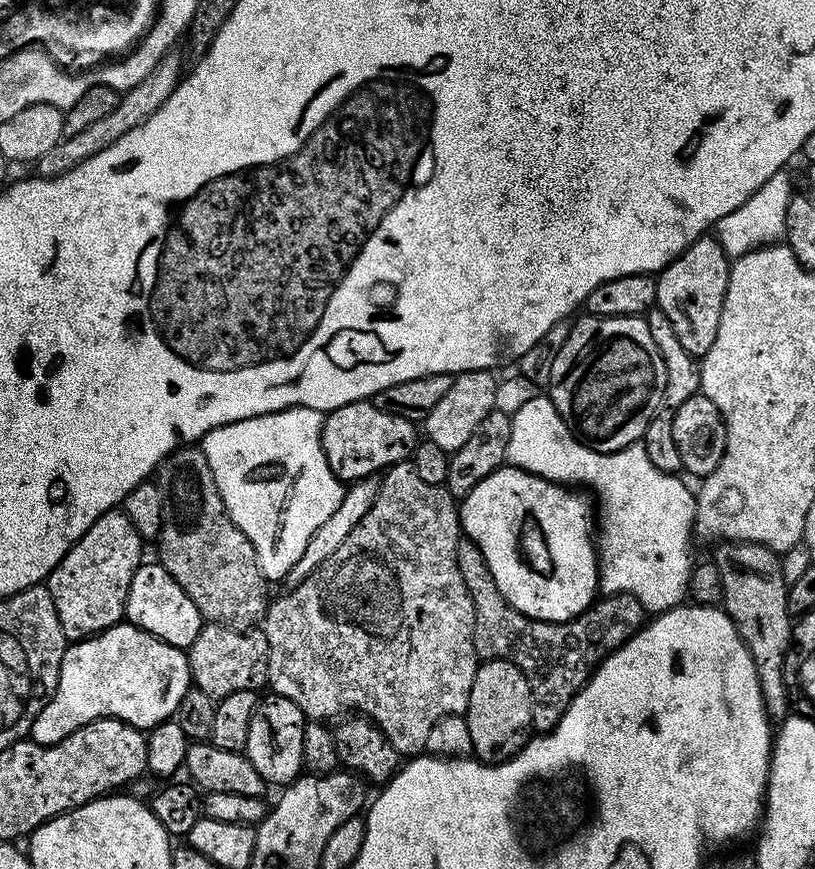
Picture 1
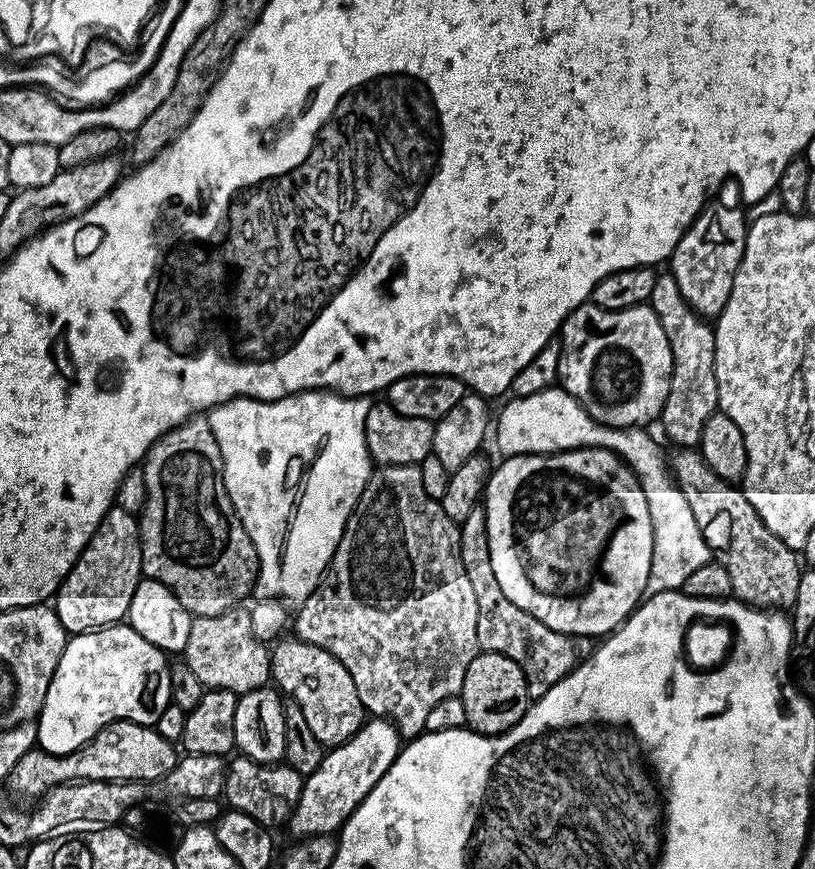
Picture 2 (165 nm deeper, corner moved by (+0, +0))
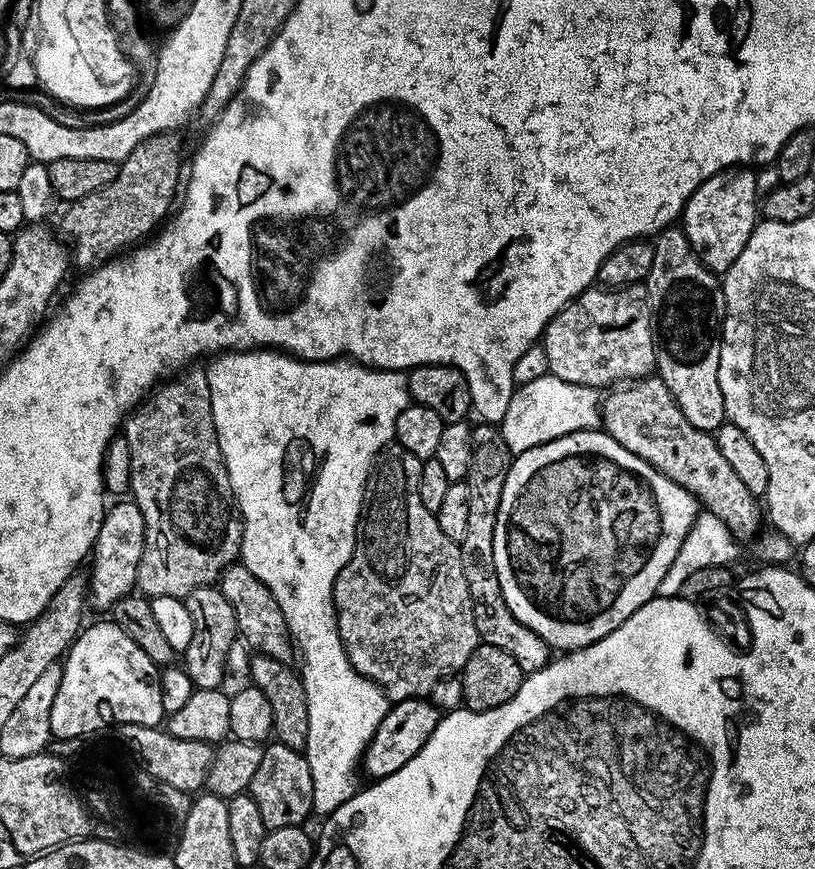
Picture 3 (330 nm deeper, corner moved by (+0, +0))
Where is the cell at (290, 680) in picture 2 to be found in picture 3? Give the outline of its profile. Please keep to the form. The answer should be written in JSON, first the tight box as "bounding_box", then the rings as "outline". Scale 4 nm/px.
{"bounding_box":[218,562,294,662],"outline":[[[243,562],[229,566],[220,575],[218,587],[226,602],[230,602],[230,607],[234,609],[237,633],[253,653],[285,662],[293,659],[294,641],[288,633],[286,618],[282,614],[282,606],[278,606],[278,598],[274,598],[272,591]]]}

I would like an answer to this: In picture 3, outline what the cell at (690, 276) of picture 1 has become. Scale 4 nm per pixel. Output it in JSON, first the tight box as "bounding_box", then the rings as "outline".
{"bounding_box":[682,166,758,274],"outline":[[[733,166],[724,171],[706,178],[684,207],[682,227],[684,233],[690,238],[690,246],[698,254],[698,258],[711,272],[723,274],[730,266],[734,266],[734,258],[746,250],[746,242],[750,242],[750,234],[758,223],[758,193],[756,190],[756,172],[748,166]]]}

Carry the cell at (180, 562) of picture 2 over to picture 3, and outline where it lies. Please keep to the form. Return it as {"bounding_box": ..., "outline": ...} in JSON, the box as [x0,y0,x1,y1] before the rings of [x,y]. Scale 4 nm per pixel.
{"bounding_box":[122,366,244,598],"outline":[[[200,366],[189,367],[187,370],[181,371],[175,378],[161,383],[147,399],[136,405],[134,411],[122,424],[122,434],[126,438],[126,442],[130,442],[130,474],[132,475],[130,496],[142,510],[142,518],[146,522],[146,542],[144,543],[142,562],[138,562],[136,588],[149,598],[153,596],[178,596],[183,598],[190,594],[190,590],[201,588],[207,584],[215,585],[219,581],[220,575],[229,566],[237,563],[240,547],[242,546],[242,538],[244,537],[244,522],[240,519],[236,501],[232,495],[232,487],[230,486],[224,455],[218,446],[218,434],[214,426],[214,410],[210,402],[208,374],[203,367],[196,367]]]}

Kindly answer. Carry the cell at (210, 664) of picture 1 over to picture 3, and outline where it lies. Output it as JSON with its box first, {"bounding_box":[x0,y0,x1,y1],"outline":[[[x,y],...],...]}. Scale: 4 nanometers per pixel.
{"bounding_box":[182,584,238,688],"outline":[[[210,584],[190,590],[190,594],[183,597],[183,602],[186,610],[190,610],[190,618],[194,618],[194,635],[190,637],[190,646],[182,653],[182,666],[190,674],[196,688],[219,688],[226,680],[227,655],[231,643],[238,638],[234,609],[230,607],[230,602],[226,602],[219,587]]]}

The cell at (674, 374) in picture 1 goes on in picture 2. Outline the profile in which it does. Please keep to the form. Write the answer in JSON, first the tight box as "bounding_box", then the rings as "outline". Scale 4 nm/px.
{"bounding_box":[650,274,718,449],"outline":[[[671,274],[657,275],[650,303],[654,314],[658,314],[658,322],[662,322],[662,330],[666,330],[666,342],[670,342],[672,355],[670,394],[659,423],[664,424],[665,434],[676,446],[695,449],[702,436],[702,426],[706,426],[709,418],[718,411],[716,333],[713,325],[682,298],[682,290],[678,290],[678,282],[674,282]]]}

